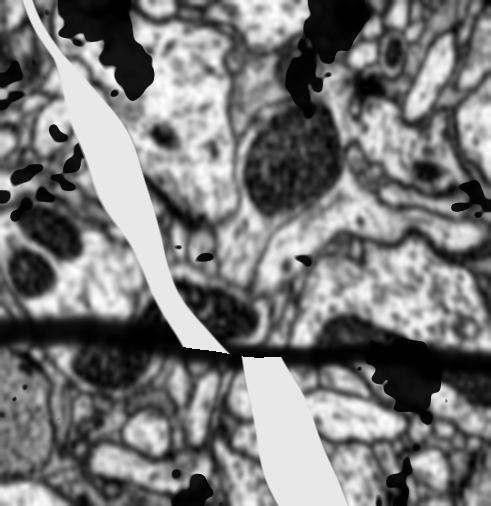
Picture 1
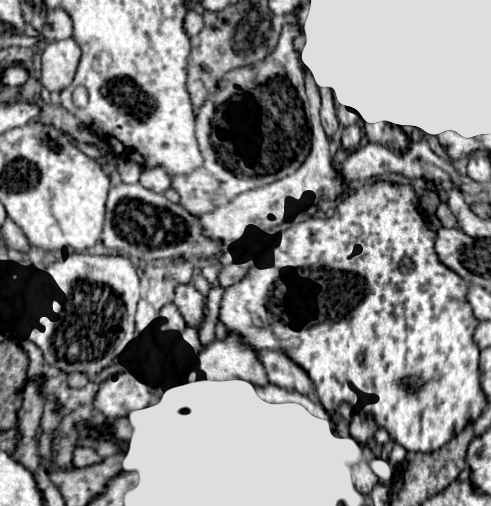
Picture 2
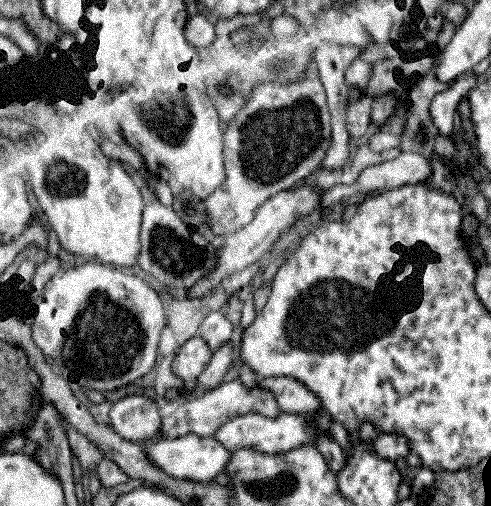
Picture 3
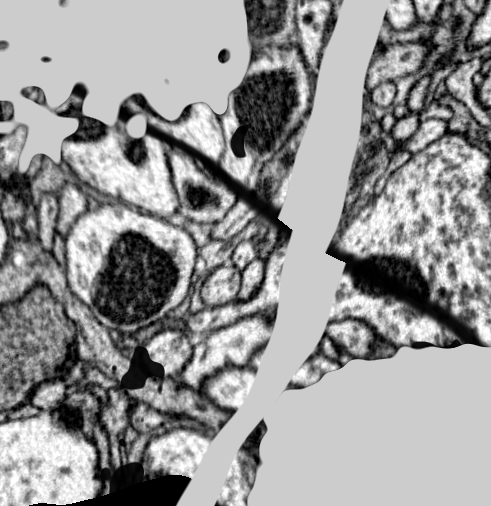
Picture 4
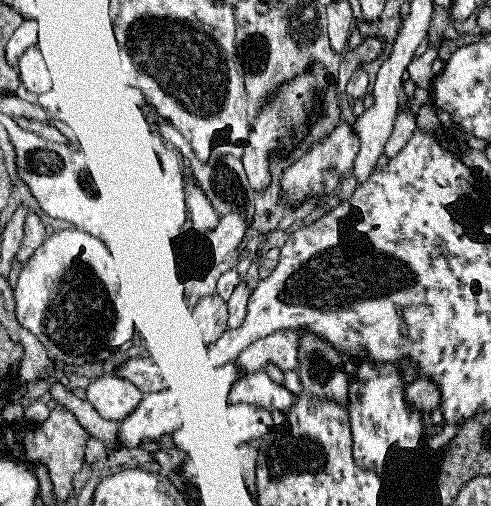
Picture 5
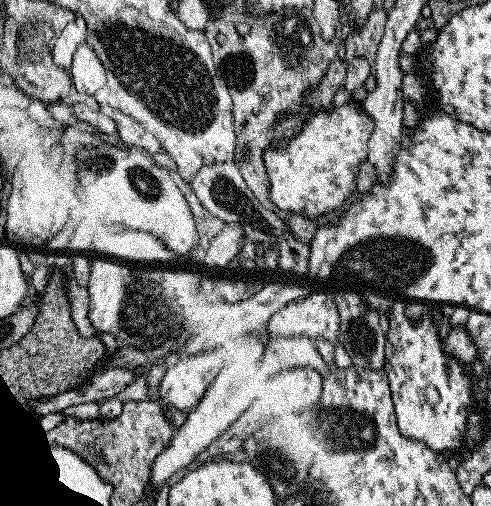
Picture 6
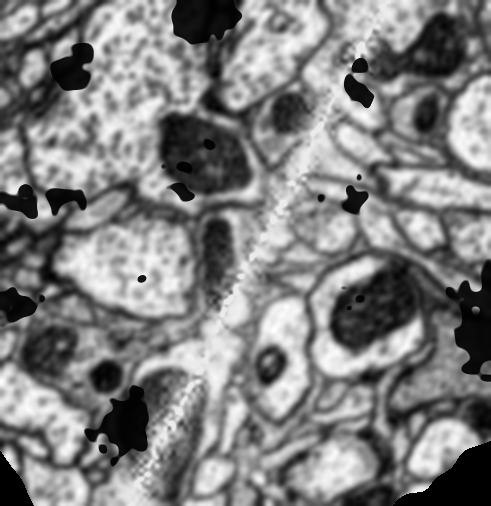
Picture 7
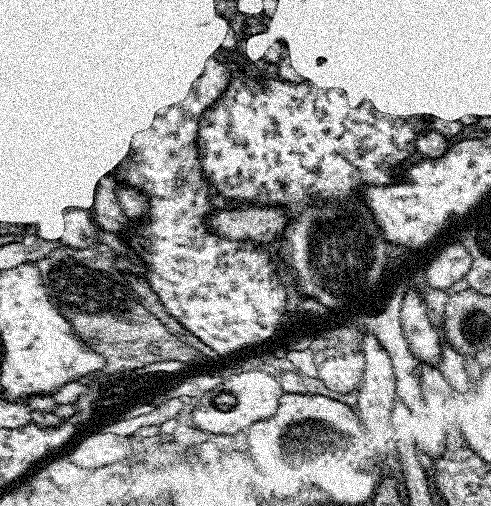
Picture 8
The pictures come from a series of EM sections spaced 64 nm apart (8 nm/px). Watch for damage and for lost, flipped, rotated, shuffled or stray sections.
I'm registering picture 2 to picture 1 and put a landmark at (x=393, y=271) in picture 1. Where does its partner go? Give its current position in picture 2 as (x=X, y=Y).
(x=359, y=228)

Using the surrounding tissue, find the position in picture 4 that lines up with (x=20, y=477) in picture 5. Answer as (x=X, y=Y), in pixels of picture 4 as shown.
(x=72, y=446)

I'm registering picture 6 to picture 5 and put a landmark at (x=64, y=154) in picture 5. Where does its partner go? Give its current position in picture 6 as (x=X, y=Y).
(x=114, y=154)

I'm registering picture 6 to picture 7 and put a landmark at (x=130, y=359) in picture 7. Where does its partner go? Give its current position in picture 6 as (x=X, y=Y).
(x=239, y=101)

